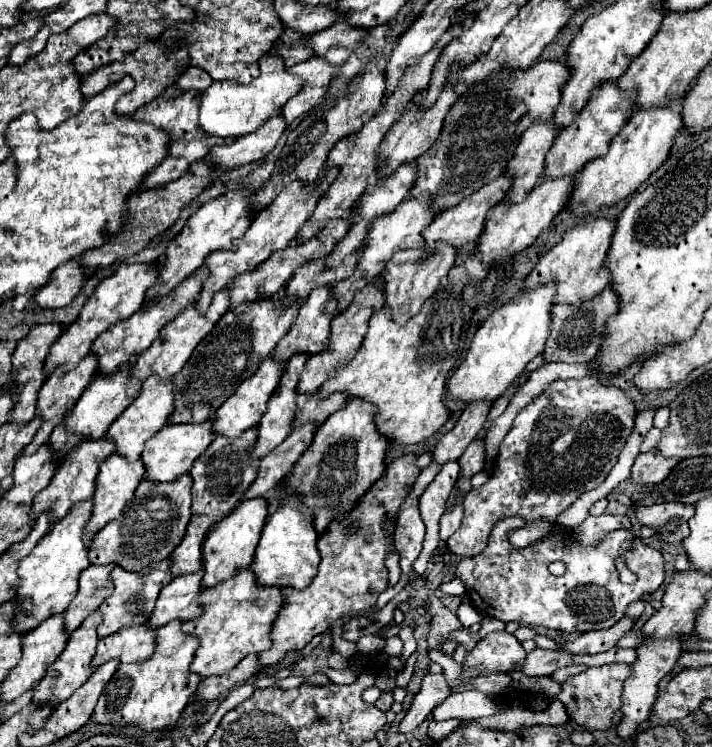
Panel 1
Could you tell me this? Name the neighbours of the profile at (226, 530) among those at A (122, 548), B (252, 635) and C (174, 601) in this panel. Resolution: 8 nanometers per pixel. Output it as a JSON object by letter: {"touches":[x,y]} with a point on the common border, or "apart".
{"A":"apart","B":{"touches":[226,579]},"C":{"touches":[202,577]}}

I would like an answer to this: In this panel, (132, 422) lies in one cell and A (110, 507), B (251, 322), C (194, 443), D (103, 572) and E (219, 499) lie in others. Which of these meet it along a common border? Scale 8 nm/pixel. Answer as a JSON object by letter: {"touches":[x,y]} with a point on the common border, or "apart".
{"A":{"touches":[126,457]},"B":{"touches":[174,399]},"C":{"touches":[151,437]},"D":"apart","E":"apart"}

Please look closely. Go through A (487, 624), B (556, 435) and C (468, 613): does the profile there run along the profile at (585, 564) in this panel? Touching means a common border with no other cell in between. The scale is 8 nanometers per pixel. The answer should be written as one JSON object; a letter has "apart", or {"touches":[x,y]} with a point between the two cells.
{"A":{"touches":[496,618]},"B":{"touches":[490,534]},"C":{"touches":[477,609]}}

